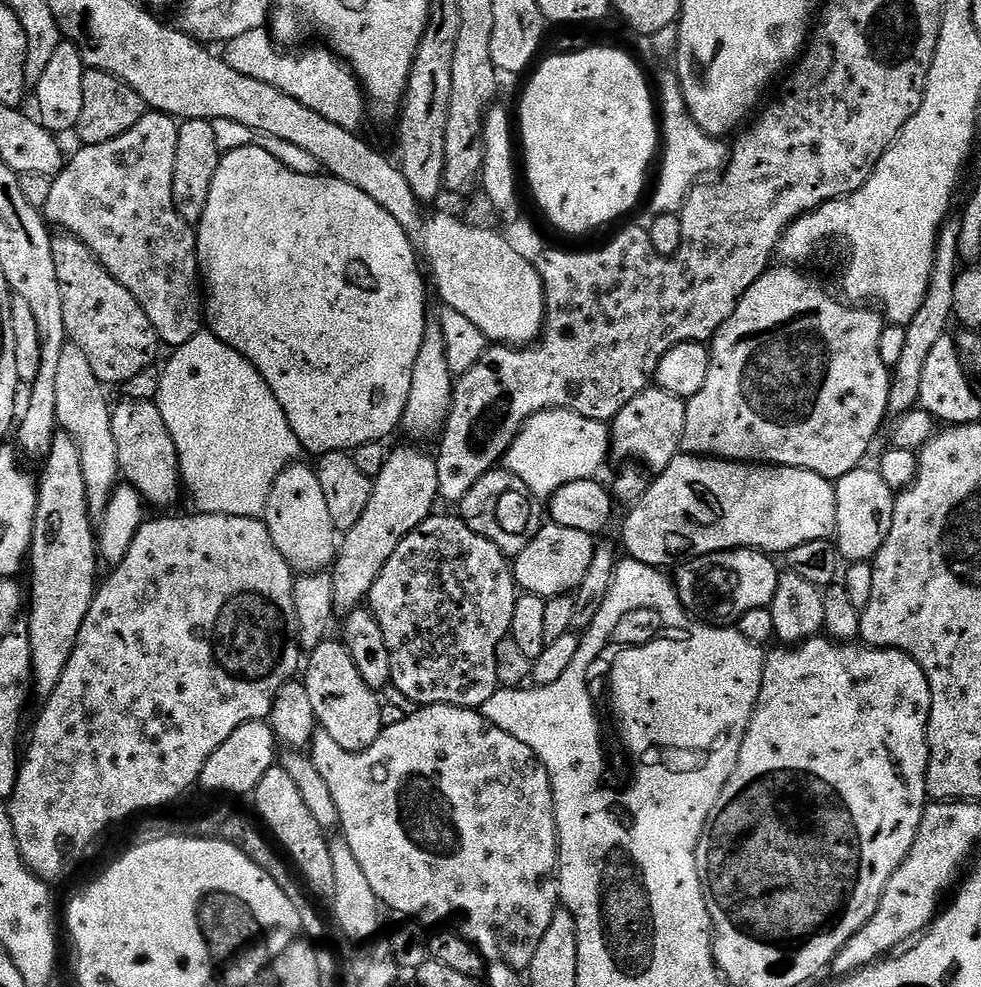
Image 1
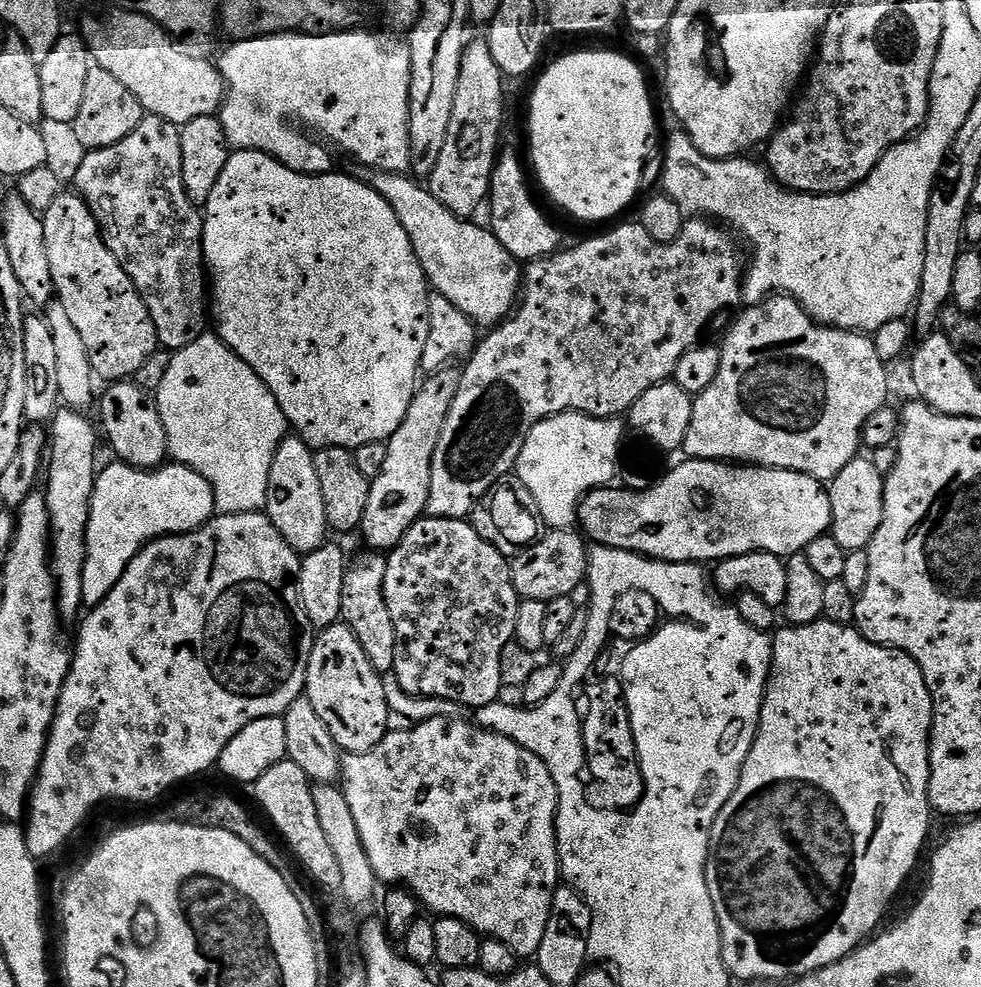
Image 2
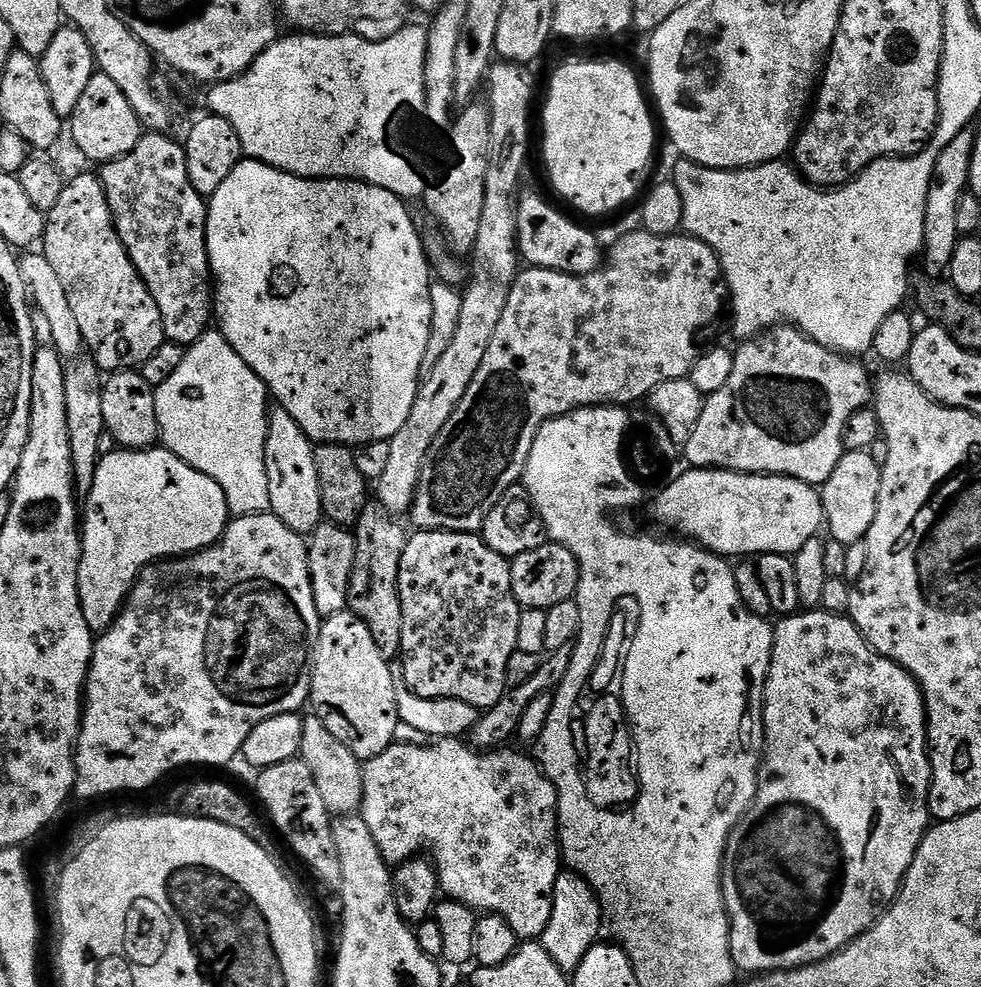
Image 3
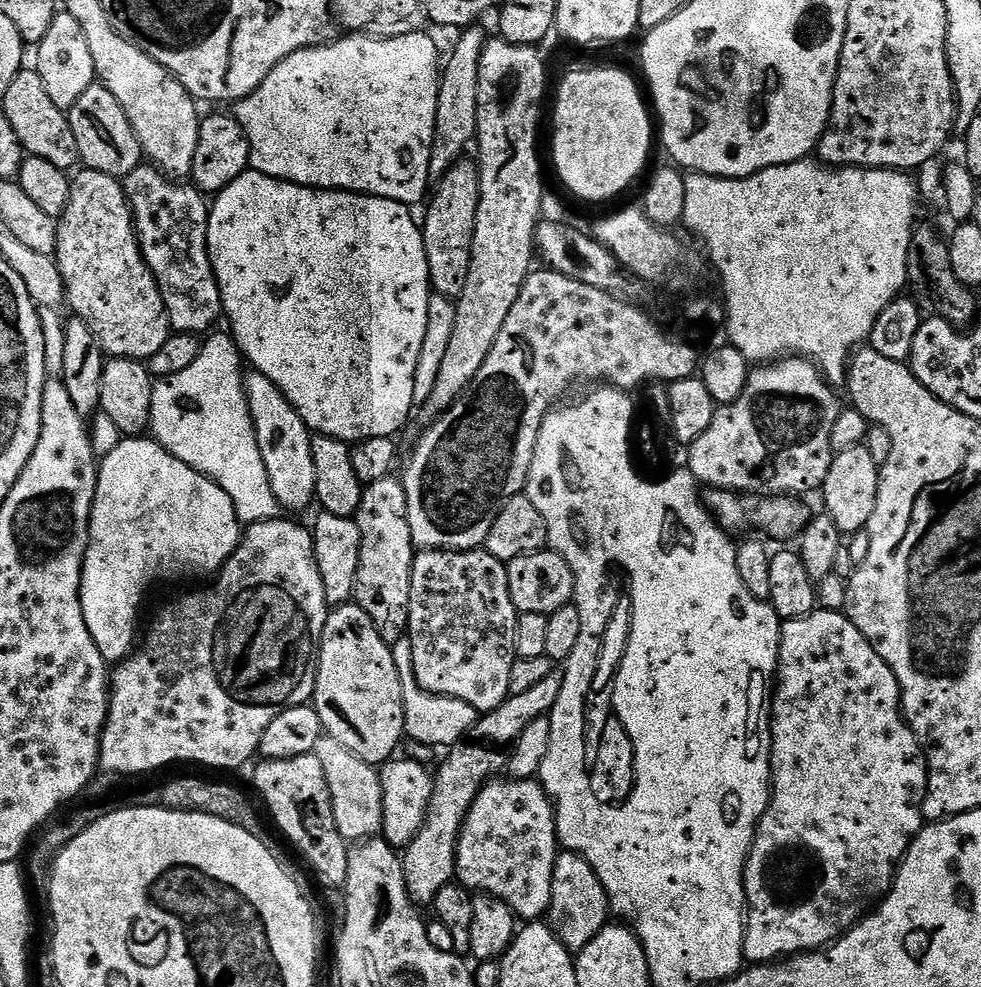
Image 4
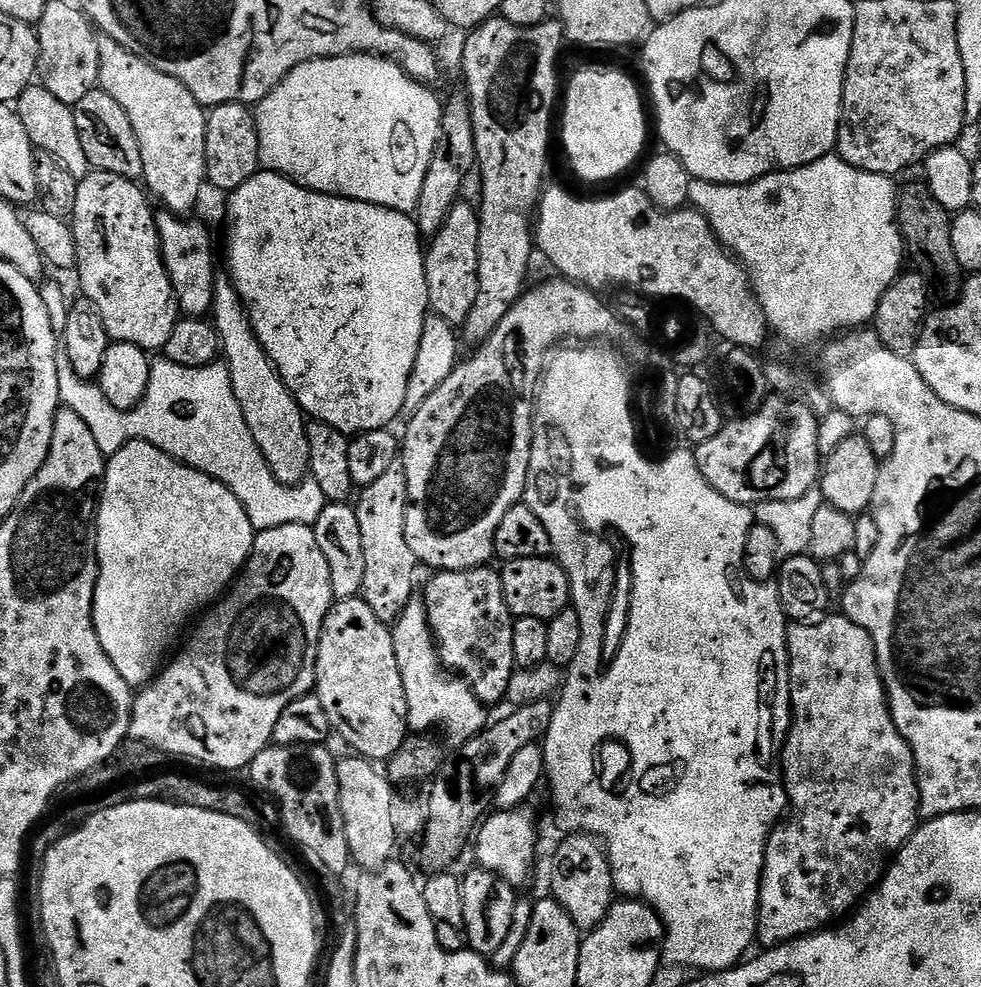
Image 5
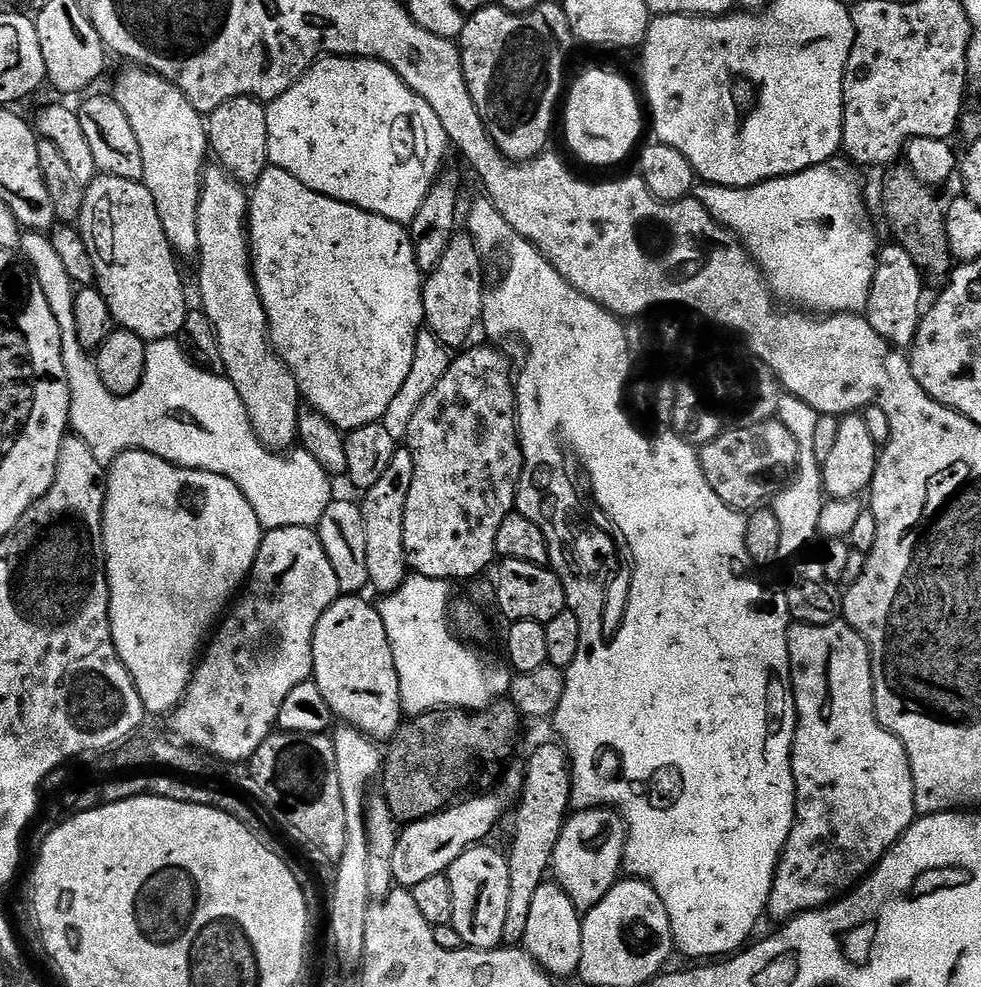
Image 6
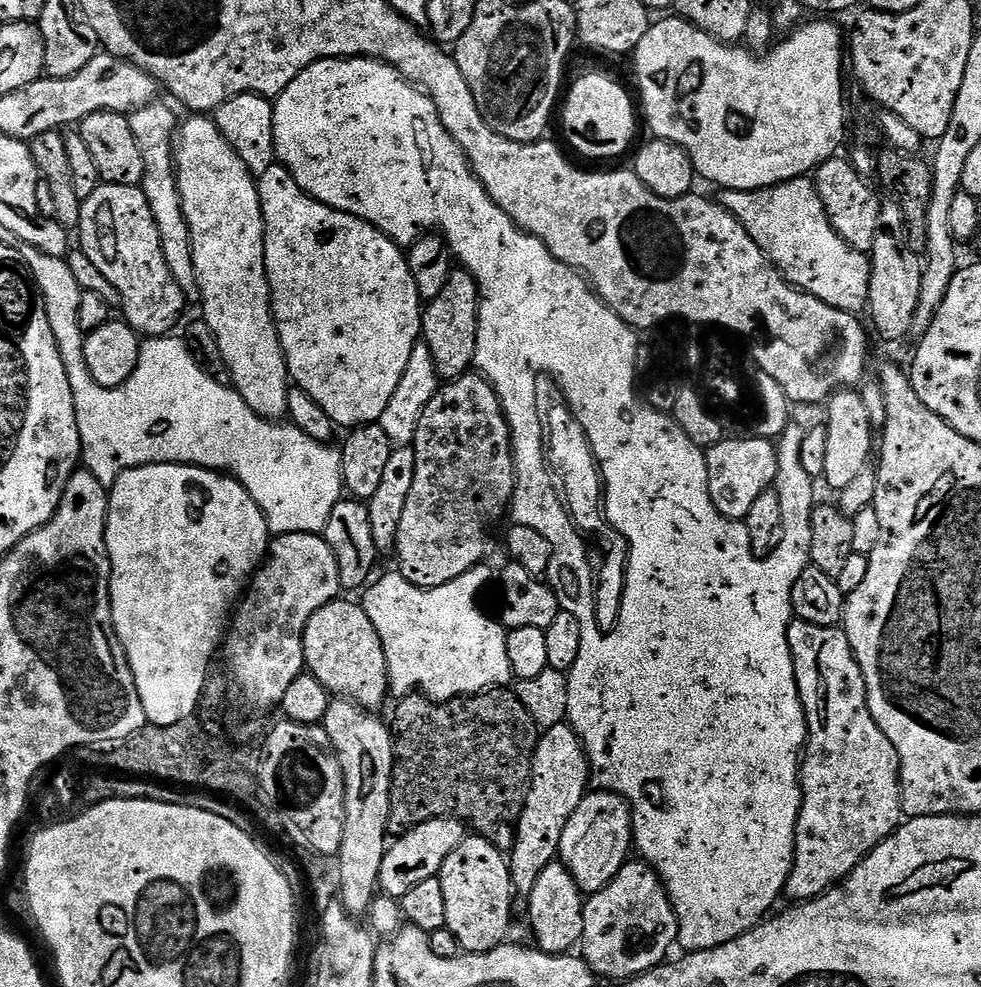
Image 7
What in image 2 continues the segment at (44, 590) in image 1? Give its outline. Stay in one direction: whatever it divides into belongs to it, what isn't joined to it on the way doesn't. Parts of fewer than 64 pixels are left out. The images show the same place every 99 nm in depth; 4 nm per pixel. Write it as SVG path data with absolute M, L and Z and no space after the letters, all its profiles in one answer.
M61 406L56 409L50 421L50 449L46 454L46 499L50 563L52 576L56 579L56 610L61 621L75 621L81 615L80 608L85 607L82 598L82 570L86 566L86 530L92 509L92 491L98 475L98 428L95 423L92 425L88 418L85 413L74 408Z

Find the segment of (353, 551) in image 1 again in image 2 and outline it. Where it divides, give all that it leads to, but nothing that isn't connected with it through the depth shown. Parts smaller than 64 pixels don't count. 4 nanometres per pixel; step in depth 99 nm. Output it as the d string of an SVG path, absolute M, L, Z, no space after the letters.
M448 366L443 370L429 375L428 380L419 385L416 389L416 396L410 402L410 410L406 410L406 418L402 418L402 426L398 426L398 430L394 430L394 434L386 442L388 449L386 450L386 463L382 465L382 474L378 474L378 478L374 478L370 481L370 498L366 498L366 514L362 514L362 522L360 523L358 532L359 535L364 535L364 540L369 544L369 549L372 550L391 550L395 548L396 543L400 541L404 535L410 530L410 526L414 526L416 521L421 519L427 513L428 499L430 498L430 470L432 469L432 463L434 462L434 450L438 446L438 438L442 434L442 426L446 426L446 418L450 414L450 406L454 402L454 398L458 398L458 386L460 385L460 372L455 367Z

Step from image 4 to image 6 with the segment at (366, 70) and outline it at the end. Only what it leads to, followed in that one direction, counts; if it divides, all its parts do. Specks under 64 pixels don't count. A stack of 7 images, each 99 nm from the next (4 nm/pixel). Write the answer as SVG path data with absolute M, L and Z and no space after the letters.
M359 58L317 60L286 94L267 105L266 130L271 167L286 170L319 196L358 206L405 226L411 225L422 198L441 175L448 148L450 152L442 122L423 98L410 91L390 66Z

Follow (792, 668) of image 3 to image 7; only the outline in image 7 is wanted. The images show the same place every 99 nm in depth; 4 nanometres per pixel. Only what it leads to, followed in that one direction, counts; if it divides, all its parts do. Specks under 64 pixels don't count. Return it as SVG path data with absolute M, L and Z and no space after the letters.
M793 619L788 626L794 674L808 723L808 742L800 761L800 789L804 797L796 823L796 853L784 896L792 902L813 900L843 882L863 860L902 823L900 759L870 714L866 682L843 627L814 626Z

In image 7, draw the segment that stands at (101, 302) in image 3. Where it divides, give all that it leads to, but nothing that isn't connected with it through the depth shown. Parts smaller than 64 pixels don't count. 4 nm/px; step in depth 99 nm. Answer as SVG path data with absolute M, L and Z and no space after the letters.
M101 182L94 190L94 194L90 194L90 198L86 198L80 205L78 235L80 235L79 251L90 258L106 281L120 293L122 316L126 323L144 338L169 335L184 312L186 297L178 282L174 282L174 274L170 274L166 258L162 258L162 242L158 226L154 222L154 214L150 214L150 202L146 202L143 187Z

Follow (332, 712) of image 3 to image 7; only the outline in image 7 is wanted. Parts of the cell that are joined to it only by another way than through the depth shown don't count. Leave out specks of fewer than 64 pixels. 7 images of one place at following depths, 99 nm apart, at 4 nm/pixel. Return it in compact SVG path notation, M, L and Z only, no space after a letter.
M337 598L332 600L322 610L318 610L306 622L304 631L304 663L307 671L322 686L327 688L333 697L353 700L361 708L369 710L380 710L384 699L389 699L389 680L387 670L386 654L383 652L382 638L378 636L374 623L367 617L366 610L356 600L344 600Z

